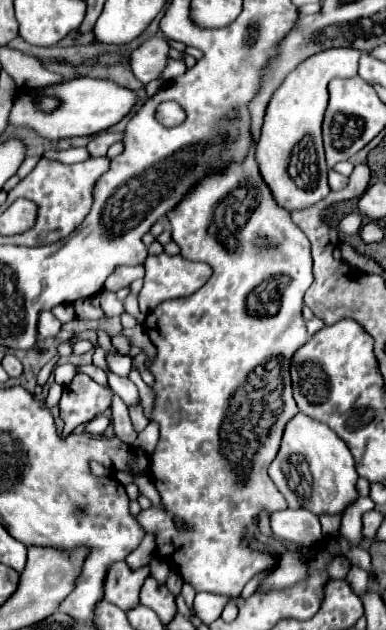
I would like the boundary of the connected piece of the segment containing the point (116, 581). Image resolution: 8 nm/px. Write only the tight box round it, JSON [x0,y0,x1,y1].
[103,561,149,611]

